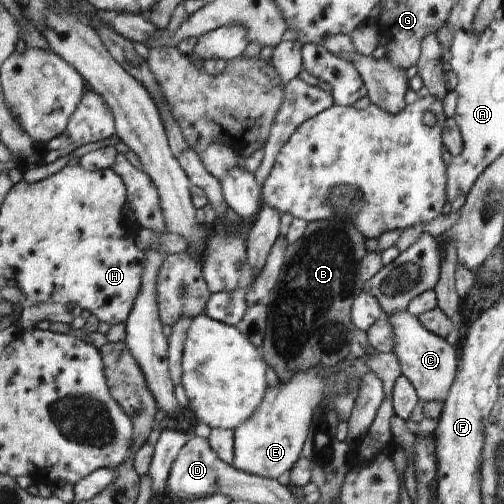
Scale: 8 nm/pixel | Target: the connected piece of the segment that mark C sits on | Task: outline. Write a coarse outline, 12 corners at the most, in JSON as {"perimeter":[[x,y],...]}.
{"perimeter":[[394,312],[393,354],[418,399],[443,403],[456,350],[417,316]]}

